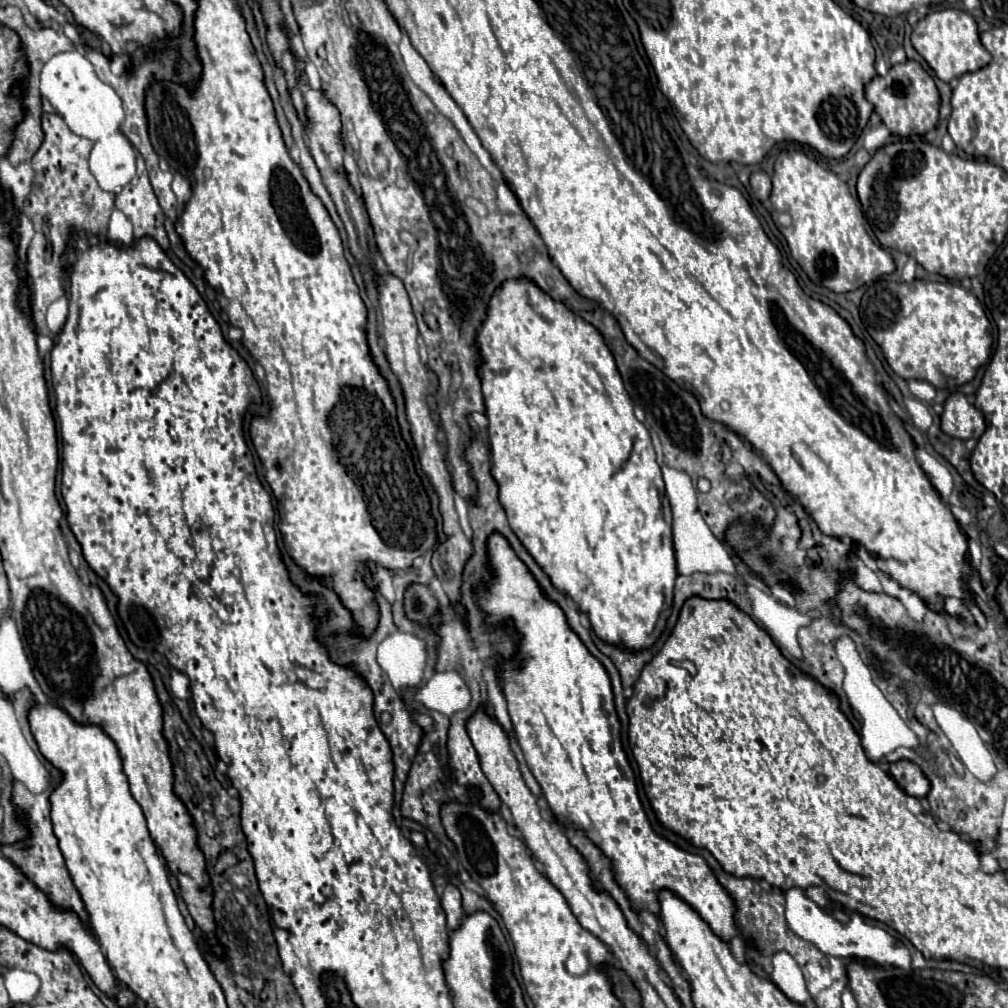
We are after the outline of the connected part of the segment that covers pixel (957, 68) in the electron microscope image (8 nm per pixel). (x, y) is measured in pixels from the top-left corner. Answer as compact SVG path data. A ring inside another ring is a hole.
M948 8L948 10L928 14L914 28L912 44L922 54L922 58L930 64L930 68L936 72L936 76L942 82L952 82L952 80L960 78L962 74L976 72L984 66L988 66L992 60L992 56L986 52L986 48L980 42L976 20L964 10Z

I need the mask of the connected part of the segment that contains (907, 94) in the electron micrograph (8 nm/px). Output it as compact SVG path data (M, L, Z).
M914 60L892 66L886 78L876 76L866 86L866 98L874 104L874 112L882 118L886 128L894 134L900 134L900 136L908 136L910 132L926 134L928 130L936 128L940 92L936 88L932 76Z

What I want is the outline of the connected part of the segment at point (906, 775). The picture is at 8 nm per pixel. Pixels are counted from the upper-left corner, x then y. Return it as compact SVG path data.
M900 760L890 764L888 774L896 780L896 784L914 798L924 798L926 792L930 790L930 782L926 780L926 776L922 774L922 770L910 762L910 760Z

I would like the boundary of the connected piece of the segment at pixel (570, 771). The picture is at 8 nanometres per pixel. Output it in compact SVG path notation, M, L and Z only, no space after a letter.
M492 534L488 540L488 556L492 568L496 570L496 578L484 586L484 592L478 592L478 606L486 610L490 622L504 622L508 618L514 620L514 626L524 636L518 656L514 656L510 662L502 662L504 696L508 700L508 712L514 724L518 744L524 752L526 764L538 780L554 818L572 830L582 830L602 850L602 854L612 864L614 880L626 892L626 898L630 900L630 906L636 912L648 910L658 918L658 894L662 890L670 890L680 900L690 904L720 940L732 942L736 936L740 936L740 928L734 928L736 904L734 900L730 900L726 888L718 884L718 878L710 870L708 862L698 854L688 854L676 848L672 842L660 838L650 828L650 822L638 798L634 772L620 744L620 722L614 710L610 678L604 666L586 650L580 638L570 630L560 606L542 594L538 582L518 560L506 538L502 538L500 534Z

